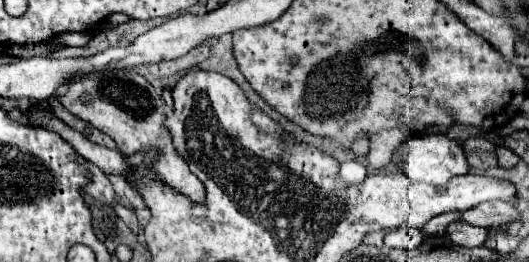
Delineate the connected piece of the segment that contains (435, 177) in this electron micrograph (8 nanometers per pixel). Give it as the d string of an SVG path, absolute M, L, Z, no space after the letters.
M426 135L426 137L412 137L400 149L404 155L404 173L410 179L426 181L430 185L444 185L448 179L456 175L470 173L470 165L466 153L462 149L464 141L450 139L446 135Z

